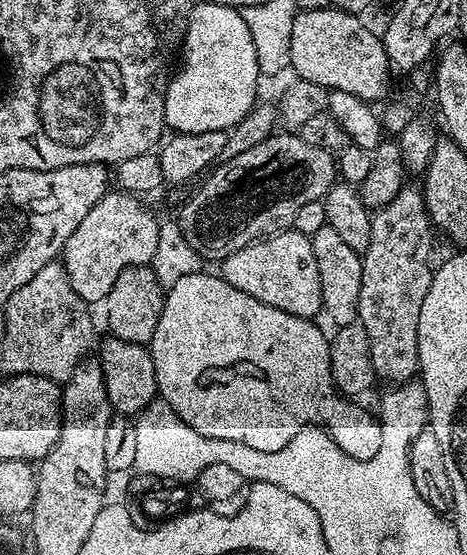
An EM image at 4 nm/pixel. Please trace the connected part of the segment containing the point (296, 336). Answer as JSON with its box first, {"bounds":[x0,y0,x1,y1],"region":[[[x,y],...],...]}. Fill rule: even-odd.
{"bounds":[150,272,382,462],"region":[[[201,272],[182,276],[182,280],[167,287],[164,295],[164,307],[158,316],[158,328],[154,328],[154,336],[150,343],[159,401],[166,403],[183,422],[190,424],[190,428],[194,428],[194,432],[214,440],[234,440],[234,444],[246,444],[246,448],[258,448],[258,452],[278,452],[282,448],[286,448],[286,444],[290,444],[290,440],[294,440],[294,436],[298,436],[298,432],[302,428],[321,426],[332,437],[334,444],[342,452],[346,452],[346,456],[363,462],[370,460],[374,456],[378,456],[378,452],[382,448],[382,428],[379,417],[373,411],[371,414],[370,411],[363,410],[358,404],[359,401],[349,400],[336,389],[330,370],[330,338],[327,333],[324,335],[315,326],[316,324],[311,318],[299,318],[290,312],[270,308],[270,304],[262,304],[262,300],[254,300],[254,296],[246,296],[246,292],[238,292],[238,288],[234,288],[234,284],[221,278],[219,273]]]}

